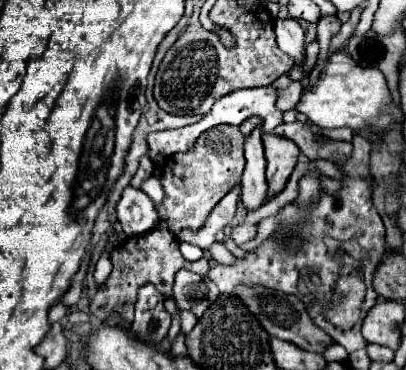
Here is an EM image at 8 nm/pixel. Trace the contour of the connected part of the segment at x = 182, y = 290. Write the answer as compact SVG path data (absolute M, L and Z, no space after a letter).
M177 271L173 285L173 299L181 311L191 311L197 319L203 317L207 307L215 303L219 297L219 289L207 275L197 275L193 271Z

